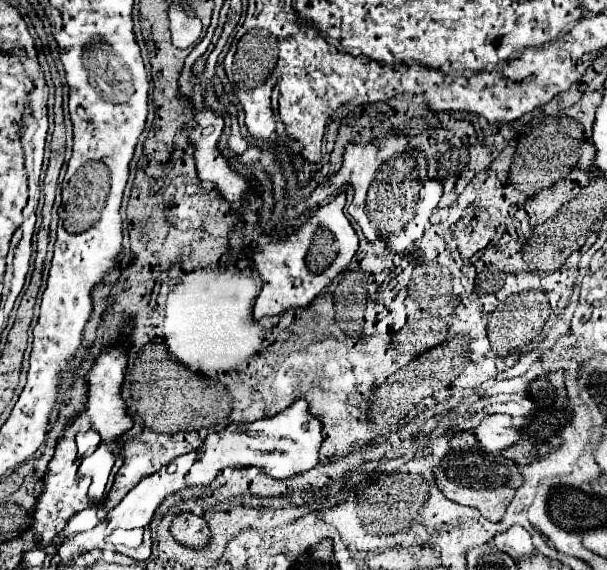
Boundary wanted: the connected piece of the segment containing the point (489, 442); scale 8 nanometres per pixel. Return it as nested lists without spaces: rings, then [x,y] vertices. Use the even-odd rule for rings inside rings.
[[[487,415],[477,427],[475,437],[489,453],[501,453],[521,441],[521,431],[511,415]]]

